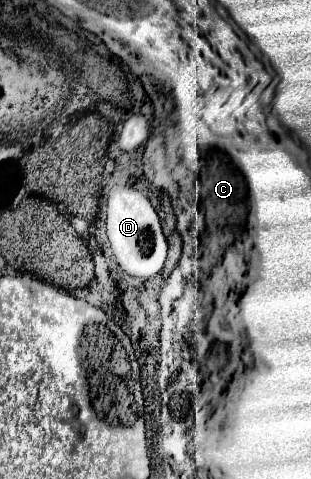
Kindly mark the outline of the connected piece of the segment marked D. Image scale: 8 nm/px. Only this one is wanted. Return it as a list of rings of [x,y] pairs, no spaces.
[[[114,187],[110,191],[106,233],[108,233],[108,241],[118,265],[128,275],[138,277],[138,279],[150,279],[162,271],[166,253],[168,253],[168,243],[160,229],[158,213],[154,211],[150,199],[144,193],[132,187]]]

